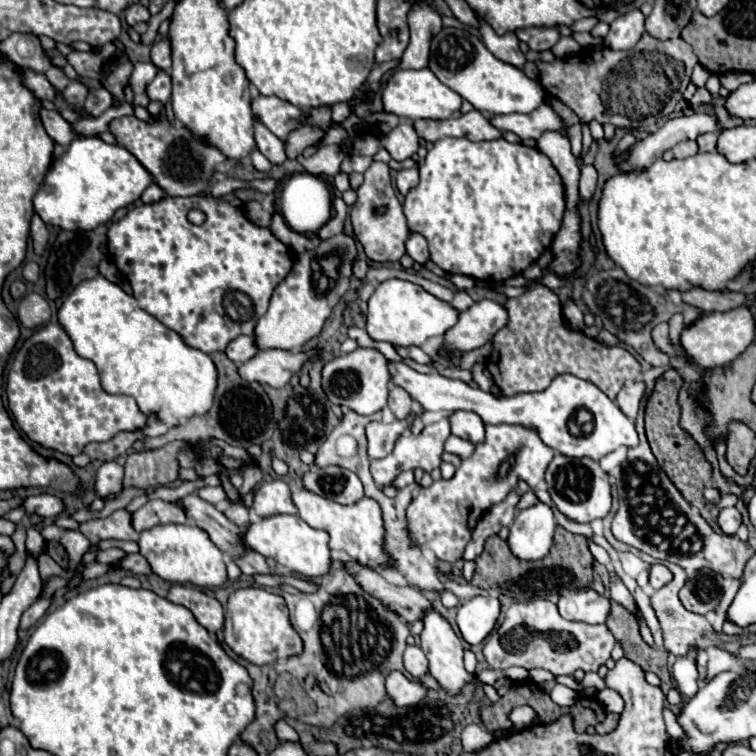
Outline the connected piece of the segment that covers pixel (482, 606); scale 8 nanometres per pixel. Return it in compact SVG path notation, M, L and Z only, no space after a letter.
M476 596L458 608L458 628L468 644L480 644L496 626L500 602L492 596Z

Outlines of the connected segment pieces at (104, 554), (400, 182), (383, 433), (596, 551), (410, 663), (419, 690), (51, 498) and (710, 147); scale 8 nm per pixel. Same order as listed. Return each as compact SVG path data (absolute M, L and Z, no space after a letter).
M110 548L105 551L100 551L96 556L96 562L103 564L114 564L120 561L122 558L126 556L126 552L119 548Z
M400 170L398 176L396 176L396 188L402 192L402 194L408 194L412 188L416 188L418 184L418 170Z
M412 416L406 420L396 420L392 424L382 424L382 422L370 422L366 426L366 436L368 436L368 458L384 458L386 454L392 452L394 442L398 436L412 424Z
M588 540L588 548L590 548L590 552L592 552L592 556L594 556L596 562L600 562L600 564L604 564L604 566L610 564L608 552L606 552L602 546L598 546L594 540Z
M408 646L404 652L404 668L416 678L420 680L422 676L428 674L428 660L424 656L424 652L418 646Z
M392 672L386 680L386 694L398 708L404 708L418 704L426 696L426 686L416 680L408 680L402 672Z
M38 494L38 496L28 496L24 500L24 508L30 514L40 514L44 518L56 518L60 512L66 510L64 500L54 496L54 494Z
M706 132L704 136L698 136L696 138L698 150L700 152L714 152L716 150L716 138L718 138L718 134L714 134L714 132Z

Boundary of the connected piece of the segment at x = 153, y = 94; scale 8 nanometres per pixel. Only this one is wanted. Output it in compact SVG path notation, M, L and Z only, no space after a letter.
M158 72L154 76L154 80L150 84L146 84L146 94L150 100L168 102L170 100L170 88L172 88L170 76L166 72Z

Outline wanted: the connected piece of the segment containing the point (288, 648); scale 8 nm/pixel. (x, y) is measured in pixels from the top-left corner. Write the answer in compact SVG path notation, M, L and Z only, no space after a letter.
M240 588L230 594L228 604L226 604L226 626L224 626L224 642L244 660L252 664L272 664L278 658L288 658L294 654L302 652L302 640L292 628L288 620L288 608L282 596L272 594L264 588Z

